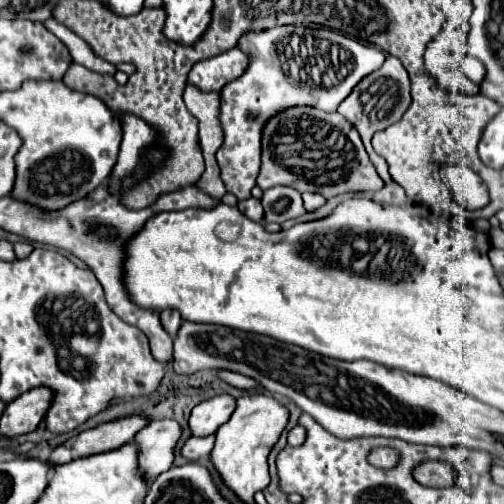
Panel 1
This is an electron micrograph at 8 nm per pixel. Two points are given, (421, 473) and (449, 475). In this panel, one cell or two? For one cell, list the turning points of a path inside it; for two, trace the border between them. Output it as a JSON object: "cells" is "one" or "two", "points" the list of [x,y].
{"cells":"one","points":[[427,467]]}

